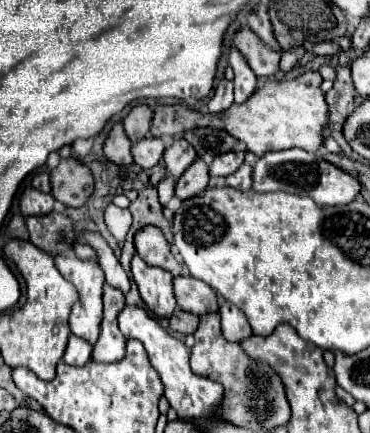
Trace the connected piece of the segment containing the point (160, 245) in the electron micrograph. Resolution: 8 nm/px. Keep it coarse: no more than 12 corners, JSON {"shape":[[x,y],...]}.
{"shape":[[157,226],[135,234],[135,250],[149,264],[179,272]]}

